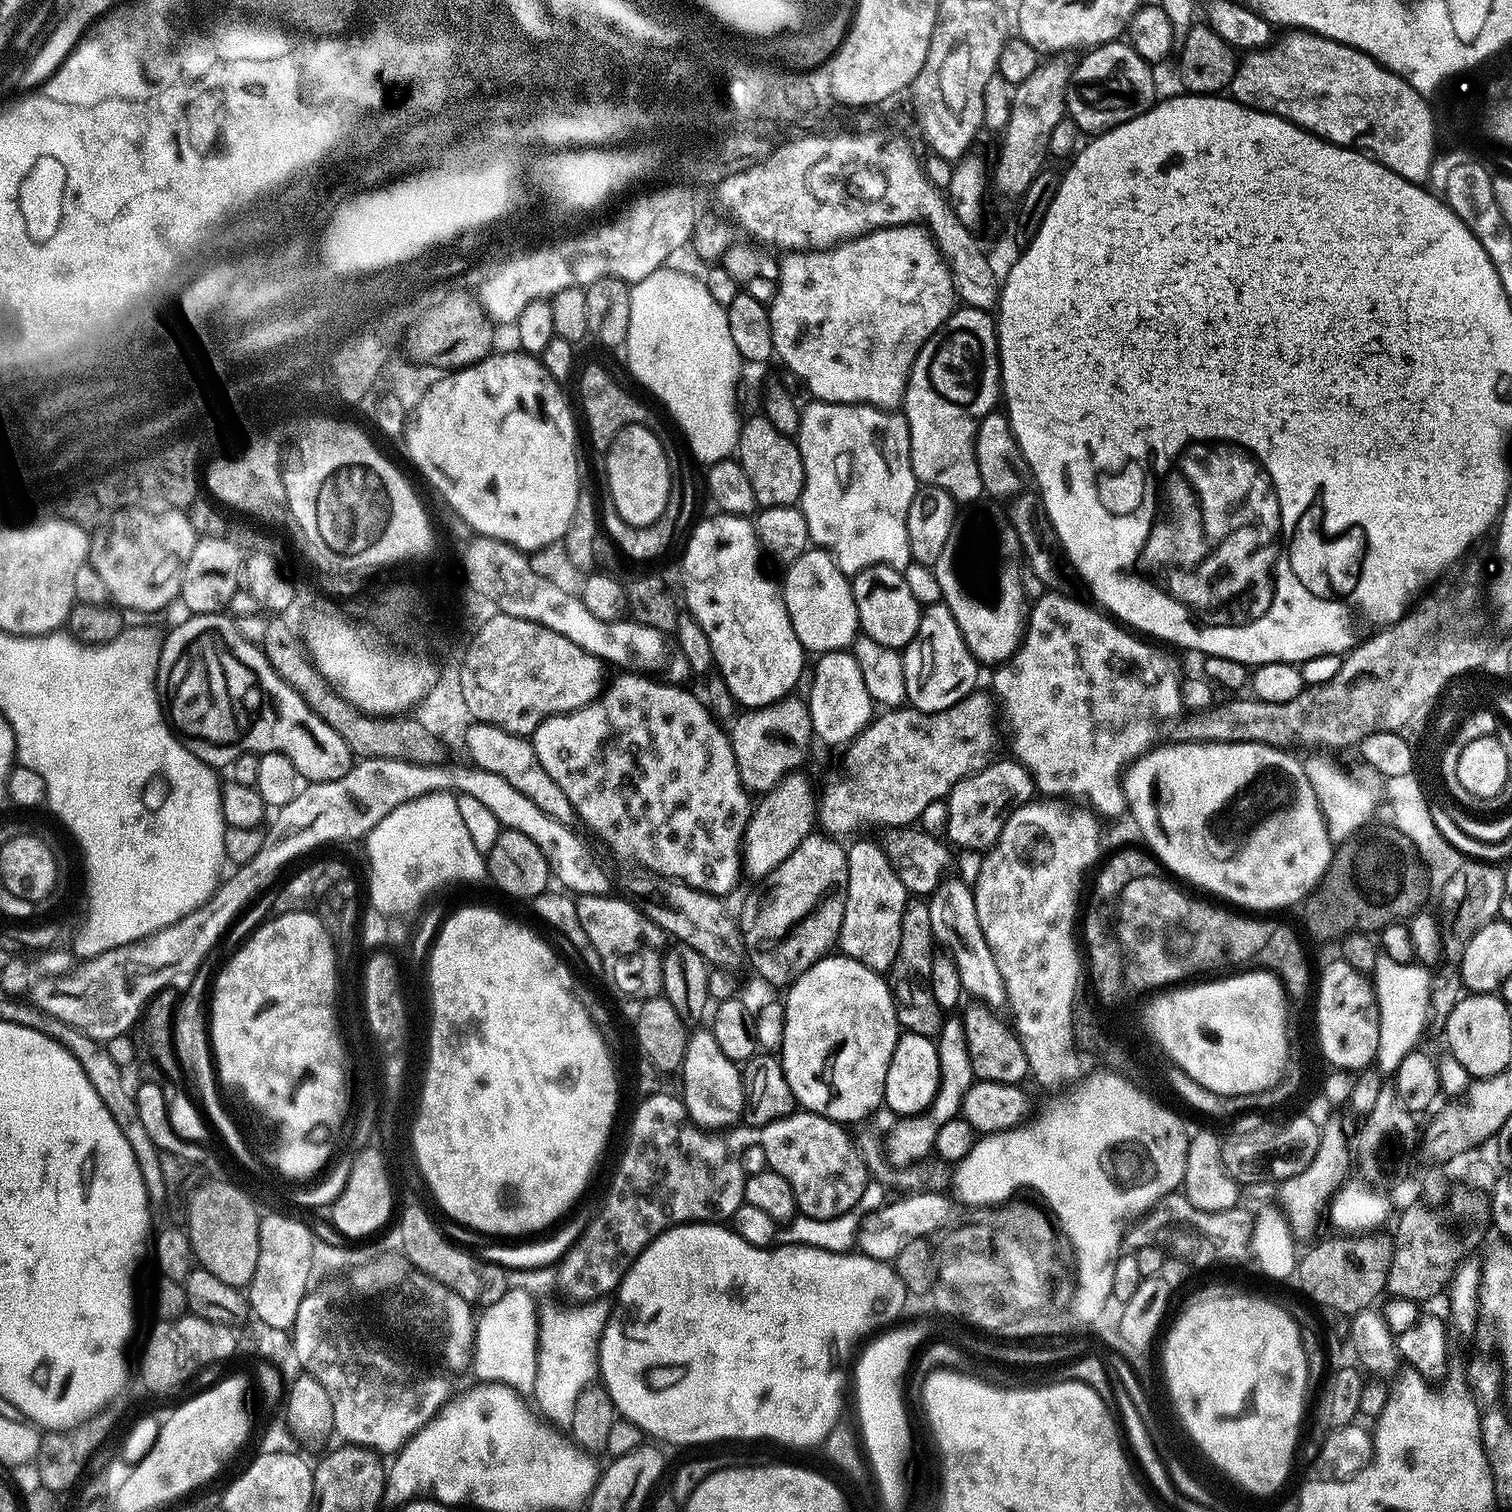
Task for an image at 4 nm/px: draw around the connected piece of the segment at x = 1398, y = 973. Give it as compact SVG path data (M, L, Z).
M1380 954L1371 974L1371 984L1376 990L1378 1002L1378 1050L1374 1067L1381 1077L1391 1077L1398 1070L1406 1054L1421 1047L1420 1039L1428 1028L1432 1009L1433 973L1419 962L1403 964L1394 958Z

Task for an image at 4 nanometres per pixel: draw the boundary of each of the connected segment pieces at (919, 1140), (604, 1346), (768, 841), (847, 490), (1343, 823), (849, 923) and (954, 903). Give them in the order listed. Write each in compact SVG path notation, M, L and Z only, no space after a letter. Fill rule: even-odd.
M945 1019L940 1026L940 1035L936 1040L938 1062L940 1063L940 1088L936 1091L934 1102L925 1112L918 1116L905 1116L897 1119L896 1125L886 1132L885 1151L893 1165L912 1166L919 1163L927 1152L931 1153L936 1146L938 1130L946 1126L946 1122L957 1119L964 1106L966 1090L974 1082L970 1066L970 1050L966 1046L966 1030L963 1019Z
M720 1222L681 1224L647 1244L640 1251L640 1257L629 1266L628 1273L624 1275L624 1281L620 1283L614 1296L614 1307L611 1309L608 1325L604 1327L600 1339L598 1376L602 1386L610 1394L617 1413L631 1424L637 1424L645 1437L653 1441L665 1440L668 1444L708 1444L711 1440L777 1440L778 1443L789 1444L792 1448L808 1448L811 1444L820 1446L831 1436L832 1429L837 1427L839 1420L836 1419L839 1418L840 1407L844 1404L844 1371L847 1368L849 1371L850 1361L858 1345L869 1333L879 1333L901 1319L900 1311L905 1311L908 1293L908 1287L896 1273L895 1267L886 1260L875 1260L855 1251L831 1252L787 1242L777 1243L771 1248L759 1248L750 1246L746 1238Z
M799 771L792 772L782 778L782 782L775 784L768 792L759 797L760 805L751 809L748 817L748 825L744 828L744 838L742 841L742 872L745 877L763 881L765 876L769 876L779 864L786 862L790 854L805 840L807 836L813 835L818 824L818 796L815 791L804 793L804 787L808 780Z
M818 399L811 403L803 405L798 433L804 463L804 489L798 506L806 518L811 543L829 552L849 578L875 564L907 568L913 558L906 534L906 514L910 514L910 502L914 502L918 487L910 458L907 418L899 411L872 408L869 404L831 404Z
M1312 754L1309 760L1303 761L1306 778L1310 778L1310 786L1314 786L1314 794L1320 803L1324 821L1328 827L1328 837L1333 845L1343 846L1357 835L1359 828L1368 824L1368 819L1376 812L1376 788L1364 776L1355 776L1347 772L1328 754ZM1353 835L1353 836L1352 836Z
M860 840L853 848L849 847L847 853L848 893L838 948L851 960L862 962L862 966L884 974L896 961L902 938L902 914L910 893L892 869L890 858L877 841L875 844L872 840Z
M959 878L947 879L932 893L927 905L935 943L944 947L941 949L944 949L958 966L965 993L970 996L972 994L973 999L994 1010L999 1009L1000 1005L1003 1007L1007 1003L1004 979L978 923L975 891L971 885Z

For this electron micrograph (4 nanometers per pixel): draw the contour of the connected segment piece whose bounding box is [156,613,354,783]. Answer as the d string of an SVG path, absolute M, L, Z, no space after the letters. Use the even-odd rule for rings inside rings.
M219 613L192 614L186 618L188 619L176 625L165 636L163 642L160 642L161 651L157 653L156 665L157 692L164 688L162 681L168 678L168 670L172 666L171 662L176 660L177 653L180 653L180 646L184 645L188 638L194 638L194 634L198 634L206 626L222 628L222 632L226 636L224 644L232 647L233 651L246 664L253 665L254 670L262 670L263 685L266 686L268 696L272 696L272 740L264 740L264 748L275 748L277 752L286 754L286 758L290 758L290 762L294 762L294 766L300 771L301 777L308 782L326 783L340 779L353 768L354 757L351 750L346 746L346 742L342 742L342 738L338 738L338 734L334 734L334 730L330 730L330 726L326 726L326 722L322 722L322 718L314 715L310 706L306 706L306 702L301 696L277 674L274 666L270 666L266 662L263 647L259 644L252 644L242 636L236 628L235 619L231 615Z

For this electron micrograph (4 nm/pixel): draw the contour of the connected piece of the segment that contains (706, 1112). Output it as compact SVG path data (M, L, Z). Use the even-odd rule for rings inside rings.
M697 1027L686 1042L682 1065L684 1092L682 1099L693 1121L709 1130L724 1130L744 1115L744 1078L737 1061L726 1058L714 1034L707 1027Z

